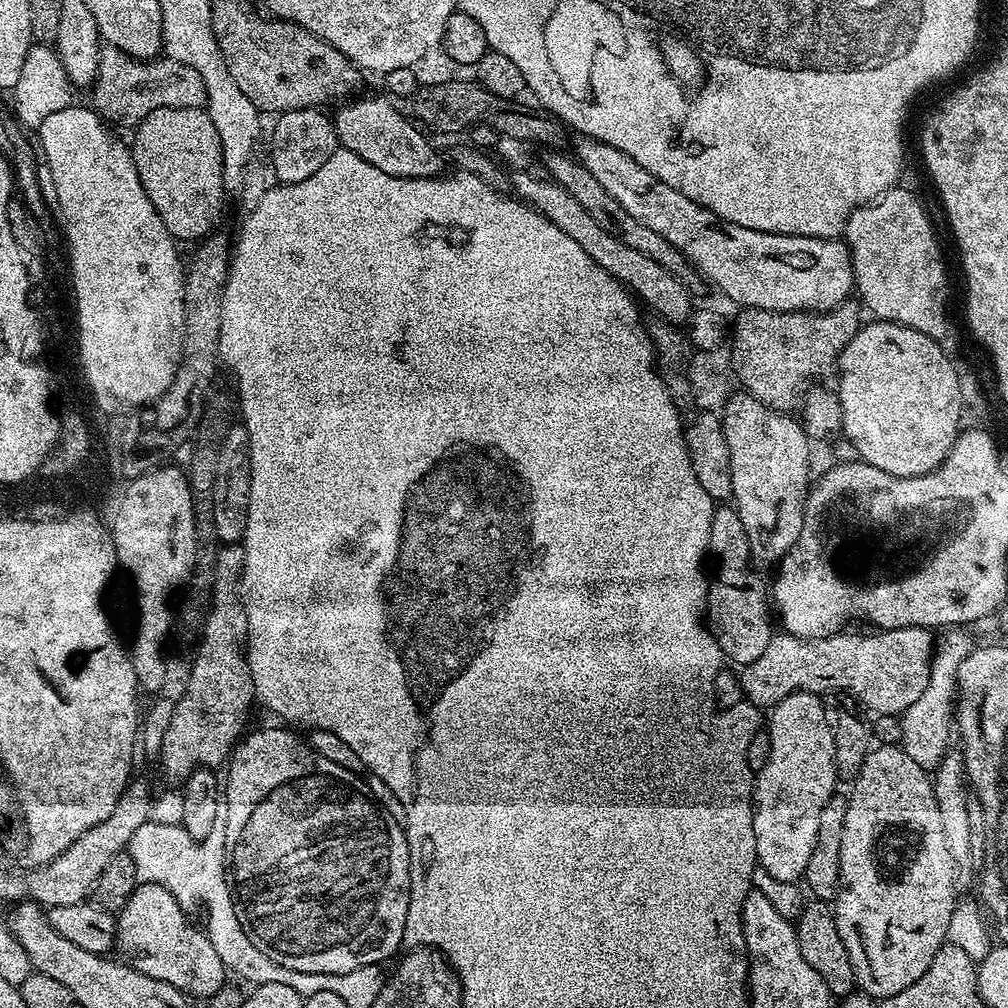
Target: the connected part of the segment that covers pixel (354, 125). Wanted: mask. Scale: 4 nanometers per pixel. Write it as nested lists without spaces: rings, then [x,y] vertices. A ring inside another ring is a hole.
[[[387,95],[358,99],[337,107],[337,112],[334,112],[336,139],[343,151],[358,154],[358,158],[378,166],[378,170],[407,180],[419,180],[424,172],[436,172],[436,156],[428,152],[433,141],[424,137],[425,133],[407,115],[404,117],[399,112]]]

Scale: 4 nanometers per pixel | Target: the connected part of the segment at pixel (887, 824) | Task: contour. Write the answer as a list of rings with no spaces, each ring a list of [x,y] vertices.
[[[876,746],[869,751],[868,757],[862,762],[859,772],[854,777],[852,792],[847,793],[845,824],[842,826],[841,836],[841,868],[839,891],[834,899],[836,925],[838,934],[842,934],[842,942],[846,946],[846,954],[850,954],[850,966],[856,975],[859,991],[875,998],[884,1000],[888,996],[898,994],[898,990],[906,990],[926,974],[930,962],[934,962],[934,954],[947,941],[947,927],[950,924],[951,912],[958,903],[958,889],[956,886],[956,866],[950,858],[949,847],[942,830],[941,815],[938,812],[938,802],[935,800],[933,777],[922,766],[908,757],[900,746]]]

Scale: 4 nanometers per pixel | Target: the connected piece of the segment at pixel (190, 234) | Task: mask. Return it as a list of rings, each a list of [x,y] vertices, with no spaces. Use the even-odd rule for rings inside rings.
[[[159,108],[137,124],[131,136],[132,160],[136,163],[142,190],[146,190],[146,198],[154,202],[154,210],[158,210],[158,218],[162,218],[162,226],[166,226],[177,241],[203,241],[215,229],[212,227],[220,216],[220,207],[226,201],[222,142],[207,111],[204,108]]]

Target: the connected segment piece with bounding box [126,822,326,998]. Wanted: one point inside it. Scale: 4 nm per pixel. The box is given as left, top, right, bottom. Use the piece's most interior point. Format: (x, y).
(194, 872)

